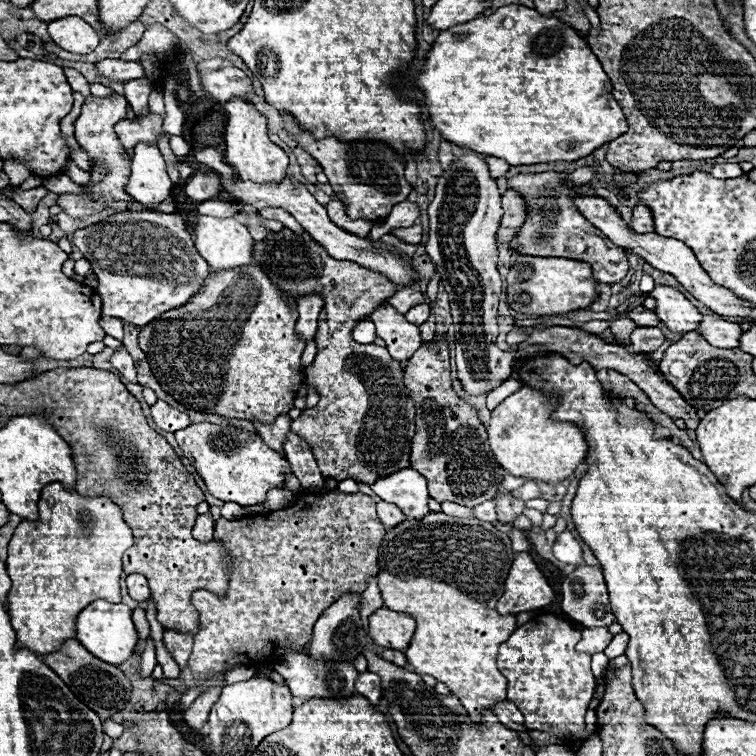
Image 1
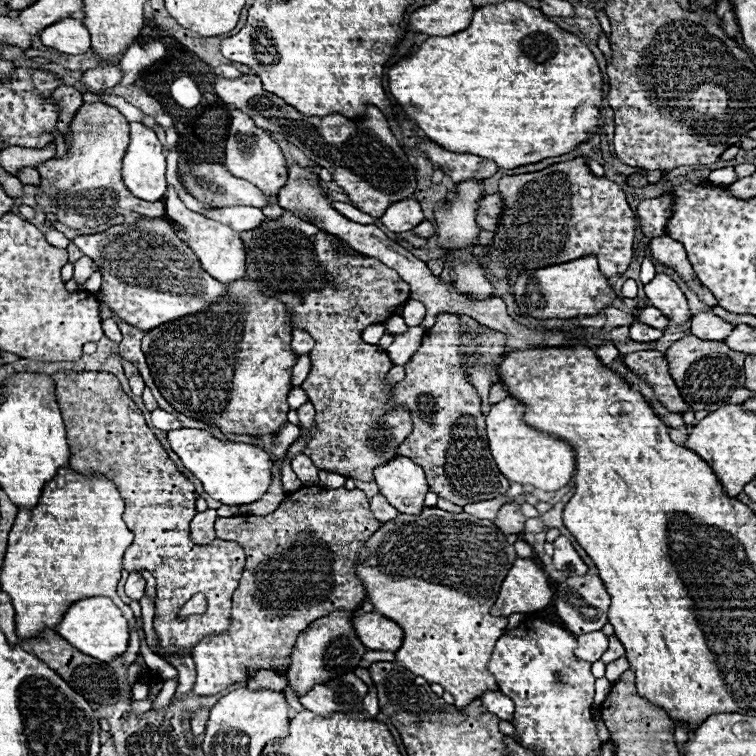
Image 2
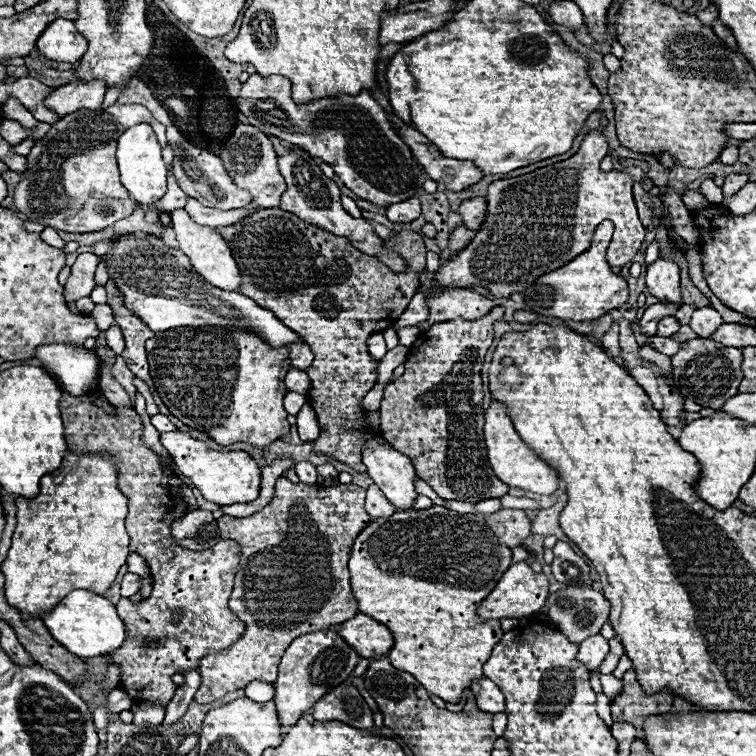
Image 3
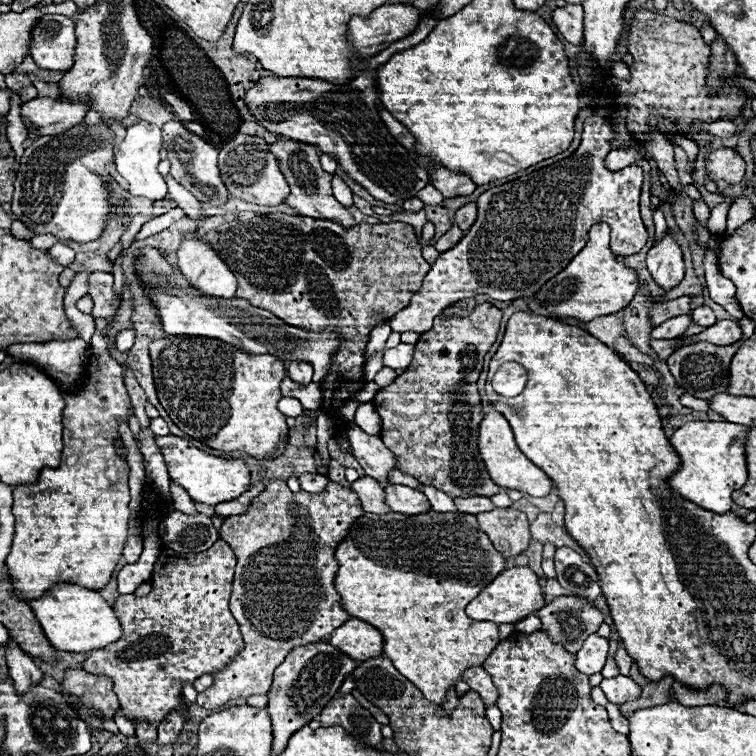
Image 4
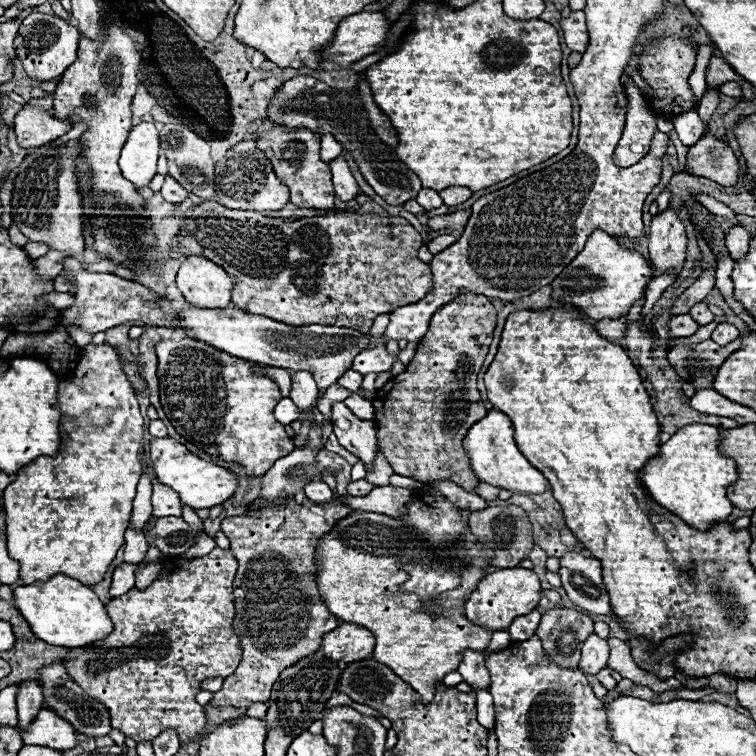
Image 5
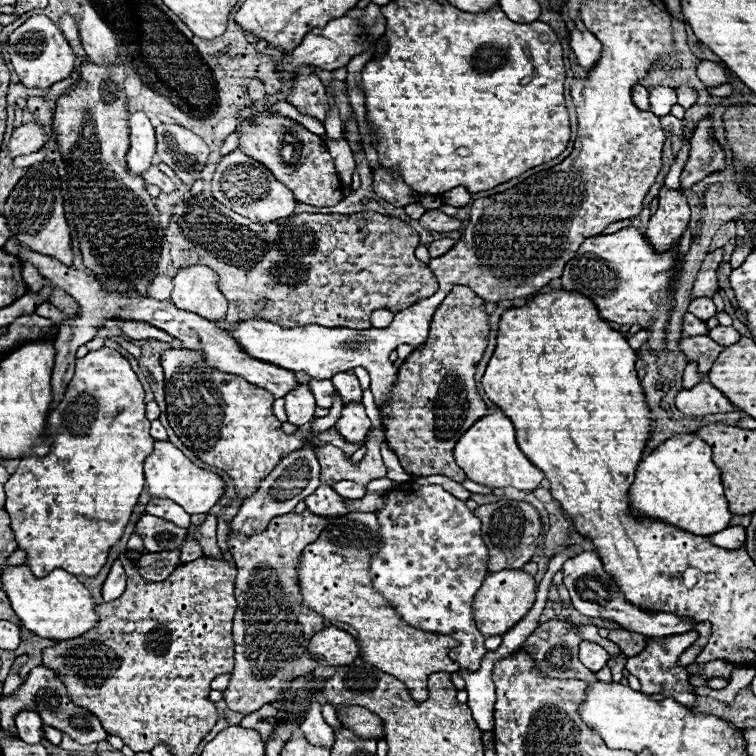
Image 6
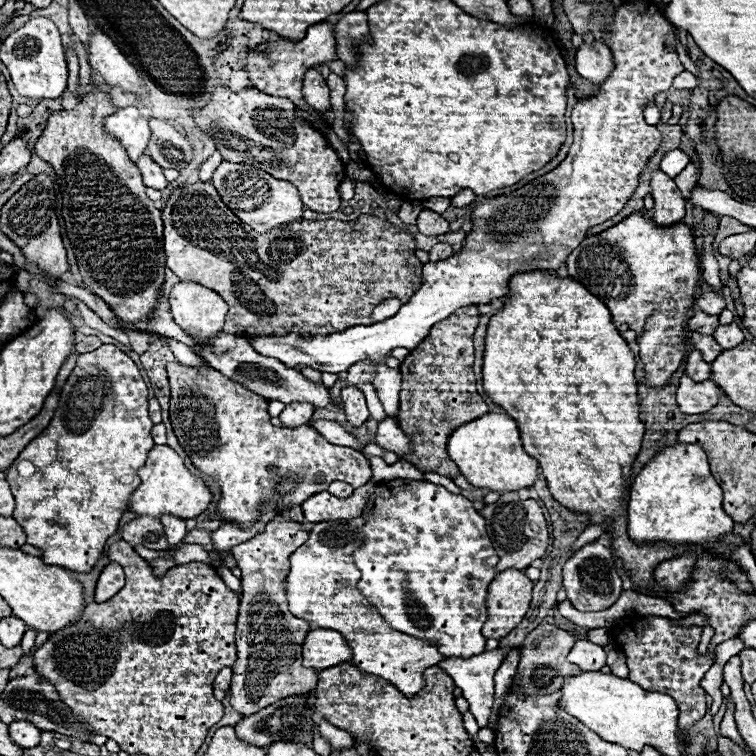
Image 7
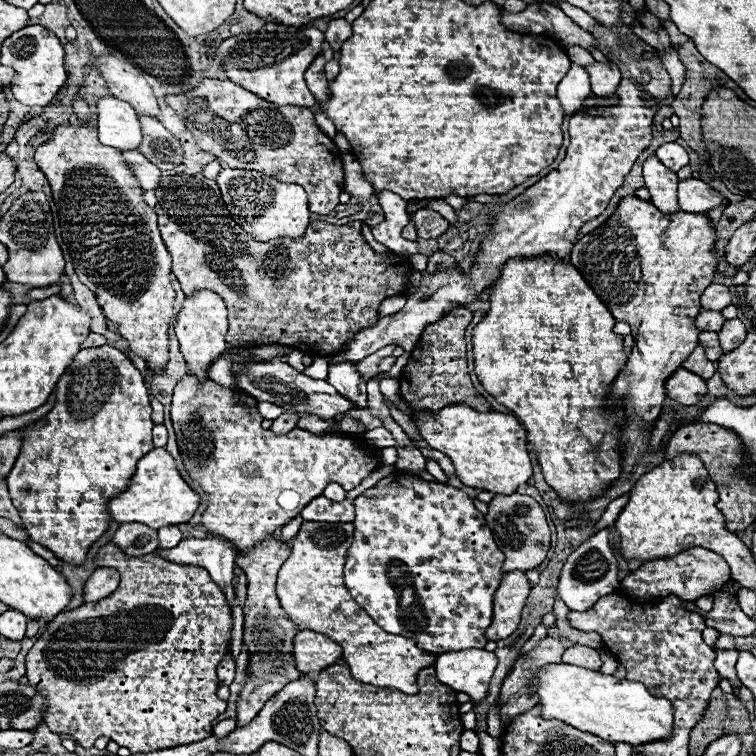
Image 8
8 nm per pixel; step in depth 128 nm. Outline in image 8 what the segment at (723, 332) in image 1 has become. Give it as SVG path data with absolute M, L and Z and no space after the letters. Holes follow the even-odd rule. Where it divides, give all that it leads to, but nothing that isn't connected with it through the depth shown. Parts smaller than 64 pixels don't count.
M710 284L702 294L702 310L716 310L720 312L732 302L732 292L728 286Z

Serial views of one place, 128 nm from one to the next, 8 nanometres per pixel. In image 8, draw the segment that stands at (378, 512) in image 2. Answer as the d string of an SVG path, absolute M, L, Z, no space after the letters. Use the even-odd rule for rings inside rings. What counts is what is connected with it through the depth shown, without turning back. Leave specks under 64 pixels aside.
M328 484L324 490L324 496L334 502L342 502L346 498L346 490L340 484Z

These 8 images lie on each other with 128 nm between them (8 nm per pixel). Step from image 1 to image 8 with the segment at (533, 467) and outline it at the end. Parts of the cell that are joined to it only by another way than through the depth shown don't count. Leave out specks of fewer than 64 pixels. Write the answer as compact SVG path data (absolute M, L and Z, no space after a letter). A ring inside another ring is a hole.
M458 404L458 406L448 406L436 414L418 414L418 416L414 416L414 422L416 422L422 438L432 448L436 448L452 458L452 464L456 468L456 476L466 486L488 490L494 494L514 494L518 486L526 484L532 478L532 462L530 462L530 454L526 450L526 430L510 414L476 412L468 406Z

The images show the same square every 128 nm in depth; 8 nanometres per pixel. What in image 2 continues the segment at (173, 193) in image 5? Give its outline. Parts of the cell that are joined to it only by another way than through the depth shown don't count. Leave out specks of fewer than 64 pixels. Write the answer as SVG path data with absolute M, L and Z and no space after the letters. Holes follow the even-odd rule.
M228 206L228 208L218 208L206 212L208 218L220 220L222 224L228 224L230 228L236 228L238 232L246 232L252 228L258 228L260 224L266 222L266 216L262 214L260 208L252 206Z

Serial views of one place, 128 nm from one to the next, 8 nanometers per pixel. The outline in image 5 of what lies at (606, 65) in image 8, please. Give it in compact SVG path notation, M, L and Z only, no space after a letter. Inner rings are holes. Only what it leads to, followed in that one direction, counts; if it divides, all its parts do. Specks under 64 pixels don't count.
M572 10L568 14L568 18L562 18L560 20L560 26L564 30L564 40L566 40L568 48L574 50L574 52L584 52L586 50L586 44L588 44L584 12Z

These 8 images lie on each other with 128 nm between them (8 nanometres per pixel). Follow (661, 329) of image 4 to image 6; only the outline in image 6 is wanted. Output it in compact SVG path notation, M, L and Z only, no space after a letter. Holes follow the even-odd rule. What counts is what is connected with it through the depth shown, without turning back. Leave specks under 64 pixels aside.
M690 312L684 314L684 320L682 320L682 336L696 336L696 334L706 334L706 332L708 332L706 322L696 320L696 316L692 316Z

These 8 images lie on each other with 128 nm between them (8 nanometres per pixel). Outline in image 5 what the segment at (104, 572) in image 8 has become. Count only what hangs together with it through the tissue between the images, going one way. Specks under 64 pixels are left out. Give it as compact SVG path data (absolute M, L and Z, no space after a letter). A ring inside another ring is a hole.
M122 562L122 564L114 570L112 586L110 586L110 594L112 594L112 598L122 596L122 594L126 594L128 590L134 588L136 570L138 570L138 566L136 566L136 564L128 564L128 562Z

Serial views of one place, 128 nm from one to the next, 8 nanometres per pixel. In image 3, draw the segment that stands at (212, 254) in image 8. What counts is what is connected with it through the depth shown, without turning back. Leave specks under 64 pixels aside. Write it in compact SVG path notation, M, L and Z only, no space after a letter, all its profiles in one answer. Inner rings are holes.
M278 208L272 210L258 210L244 224L234 224L232 228L220 228L222 236L228 238L228 244L236 256L238 268L242 272L242 286L240 292L248 298L252 298L258 306L272 310L278 320L282 320L284 326L294 330L304 342L310 344L314 352L314 362L306 370L310 376L310 390L308 390L308 402L318 414L320 422L320 438L314 442L314 452L330 456L356 472L366 472L362 464L362 450L364 442L378 438L376 432L368 428L366 422L366 410L362 408L362 398L368 394L368 390L378 382L378 360L374 360L368 352L366 338L372 332L386 330L392 322L398 320L398 316L406 310L408 302L418 290L418 272L424 270L424 256L426 248L422 242L422 236L416 232L402 230L386 244L400 252L404 260L408 262L408 272L394 274L390 268L386 268L378 258L368 256L352 248L348 240L334 236L330 232L324 232L322 228L316 228L298 216L292 216L290 212L280 212Z

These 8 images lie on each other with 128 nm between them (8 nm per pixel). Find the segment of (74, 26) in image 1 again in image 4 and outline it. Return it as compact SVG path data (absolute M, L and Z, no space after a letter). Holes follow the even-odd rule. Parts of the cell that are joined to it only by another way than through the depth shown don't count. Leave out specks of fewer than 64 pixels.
M42 16L32 30L30 56L40 68L68 70L74 64L76 36L74 22L68 16Z

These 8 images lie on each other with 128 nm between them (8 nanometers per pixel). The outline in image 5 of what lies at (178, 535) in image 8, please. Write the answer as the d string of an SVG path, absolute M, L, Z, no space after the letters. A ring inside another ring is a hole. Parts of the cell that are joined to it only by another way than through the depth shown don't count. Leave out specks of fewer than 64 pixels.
M156 476L152 478L154 484L154 516L156 518L166 518L166 516L180 516L182 508L180 508L180 498L176 492L172 492L166 484L162 484Z

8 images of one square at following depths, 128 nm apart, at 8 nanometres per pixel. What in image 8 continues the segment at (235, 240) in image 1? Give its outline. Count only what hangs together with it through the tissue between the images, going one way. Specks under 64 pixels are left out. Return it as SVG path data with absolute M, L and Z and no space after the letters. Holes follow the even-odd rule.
M194 290L192 296L184 298L182 310L178 312L176 322L174 322L174 334L180 340L180 350L184 354L184 360L188 364L190 372L194 376L198 376L198 380L206 380L206 368L212 364L212 360L216 360L224 352L226 330L228 330L226 306L224 306L222 298L216 296L216 292Z

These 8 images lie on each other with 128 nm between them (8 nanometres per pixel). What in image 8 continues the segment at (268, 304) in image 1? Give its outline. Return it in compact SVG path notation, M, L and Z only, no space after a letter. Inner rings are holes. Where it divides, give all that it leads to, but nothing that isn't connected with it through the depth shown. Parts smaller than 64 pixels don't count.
M192 374L176 382L172 400L172 422L182 460L190 478L200 482L210 498L202 526L208 534L230 540L238 552L288 524L304 504L324 492L326 484L338 482L344 490L352 490L380 466L376 450L364 450L348 436L318 436L302 428L288 434L264 430L256 404L242 390L224 388L214 380L200 384ZM284 492L298 496L296 510L280 504Z

